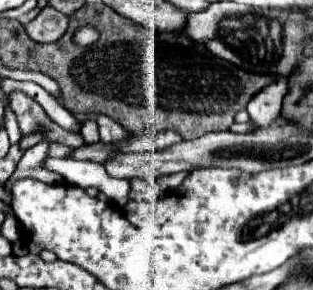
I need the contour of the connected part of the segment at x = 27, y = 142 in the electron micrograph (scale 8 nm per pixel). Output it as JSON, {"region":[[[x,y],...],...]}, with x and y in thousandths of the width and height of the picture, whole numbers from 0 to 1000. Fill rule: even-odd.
{"region":[[[102,455],[102,462],[70,469],[64,490],[58,490],[58,503],[64,503],[70,517],[89,517],[89,510],[102,510],[109,497],[121,497],[134,476],[147,476],[147,462],[134,462],[134,455]]]}

